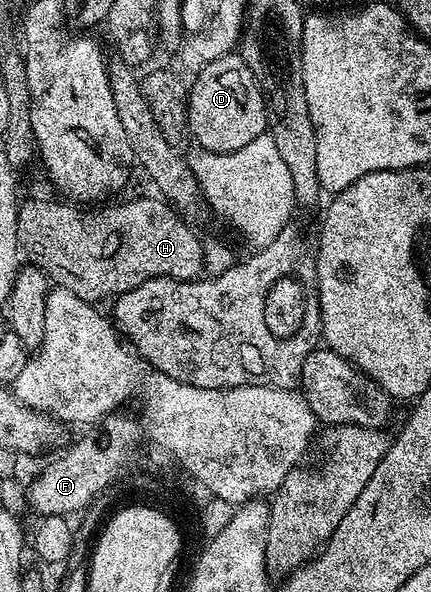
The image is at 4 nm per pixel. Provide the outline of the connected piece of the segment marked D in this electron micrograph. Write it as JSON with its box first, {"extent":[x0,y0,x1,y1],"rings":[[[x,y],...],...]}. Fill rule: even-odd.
{"extent":[186,51,268,153],"rings":[[[235,51],[220,59],[207,61],[201,68],[195,75],[194,82],[189,82],[186,98],[186,124],[188,133],[194,136],[194,141],[198,144],[197,148],[208,153],[231,153],[241,145],[252,143],[252,139],[263,136],[268,129],[266,99],[255,83],[252,71],[244,63],[241,52]]]}

